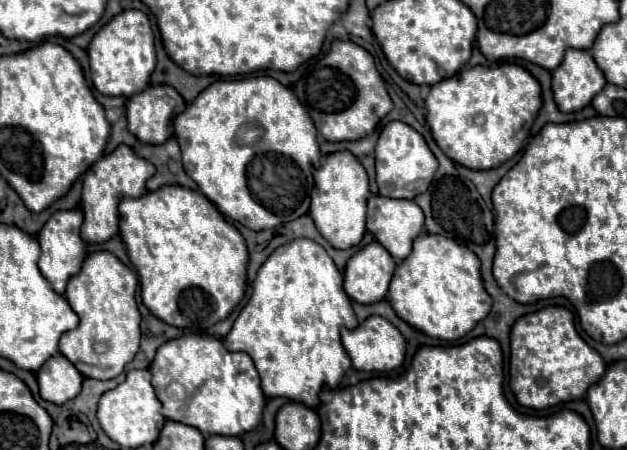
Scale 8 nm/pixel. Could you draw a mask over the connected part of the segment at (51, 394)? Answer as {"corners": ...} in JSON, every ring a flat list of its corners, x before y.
{"corners":[[58,352,44,362,44,366,36,372,36,378,40,384,40,396,44,400,64,404,80,392,84,376]]}

